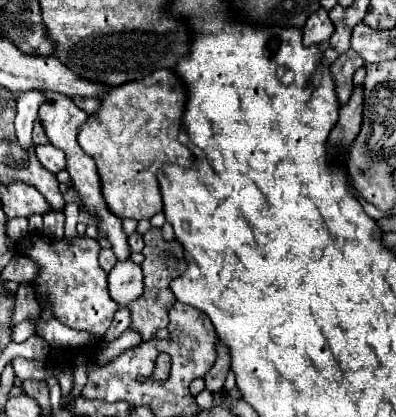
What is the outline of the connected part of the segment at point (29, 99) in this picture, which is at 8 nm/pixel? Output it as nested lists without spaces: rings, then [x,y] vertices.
[[[28,90],[22,92],[16,100],[16,138],[20,142],[20,146],[24,148],[24,152],[28,154],[30,146],[32,146],[32,124],[36,120],[36,112],[42,104],[42,90]]]

